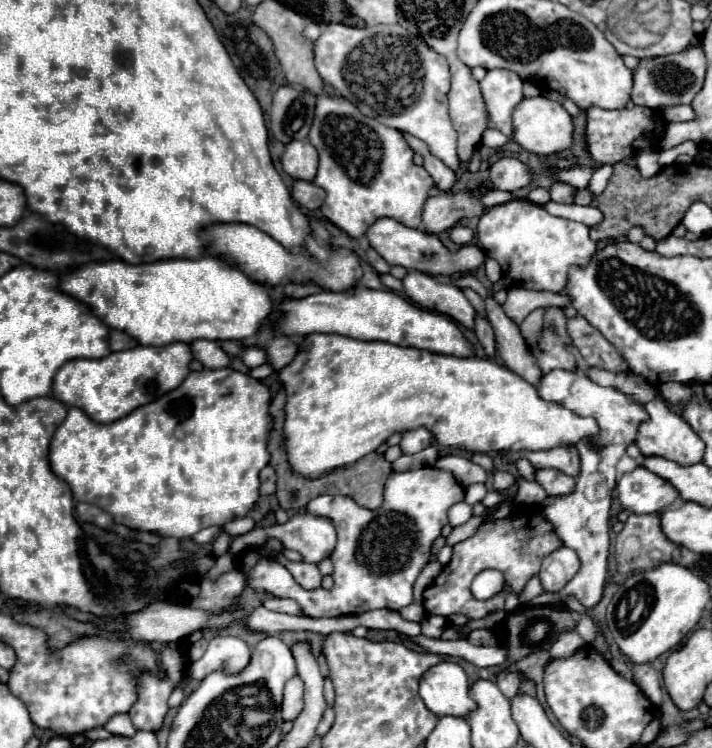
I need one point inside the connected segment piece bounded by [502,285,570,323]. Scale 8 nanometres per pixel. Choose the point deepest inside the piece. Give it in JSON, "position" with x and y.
{"position":[519,302]}

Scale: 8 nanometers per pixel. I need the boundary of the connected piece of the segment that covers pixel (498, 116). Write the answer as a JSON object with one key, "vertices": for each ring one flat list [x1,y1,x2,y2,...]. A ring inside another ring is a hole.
{"vertices":[[492,69,480,81,482,95,488,109,488,127,500,129,504,135,512,135,510,115,522,101,522,79,514,71]]}

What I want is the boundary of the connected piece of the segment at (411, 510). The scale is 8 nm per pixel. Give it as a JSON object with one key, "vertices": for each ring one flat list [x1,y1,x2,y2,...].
{"vertices":[[422,467,416,471,404,471,404,473,390,473,386,479,386,489,384,489,384,503,370,511,360,507,352,497,346,495,320,495,312,499,306,505,306,511,316,517,326,517,332,521,338,533,338,545,332,553,332,563,334,563,334,587,330,591,326,589,314,589,314,591,304,591,290,575,290,571,280,565,272,557,262,557,258,565,246,575,250,579,250,587,256,593,270,593,274,597,288,597,300,603,306,615,310,617,340,617,340,615,360,615,364,611,372,609,392,609,398,611,412,603,413,585,416,575,422,571,422,567,430,559,430,547,436,537,440,537,442,527,448,523,448,509,464,501,464,487,454,479,452,473,436,469,436,467]]}

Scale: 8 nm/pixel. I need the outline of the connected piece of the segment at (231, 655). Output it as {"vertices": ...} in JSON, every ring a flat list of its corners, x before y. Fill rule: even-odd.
{"vertices":[[214,637,206,653,196,661,190,663,188,675,202,681,212,671,226,671,238,673,250,663,250,647,238,637]]}

